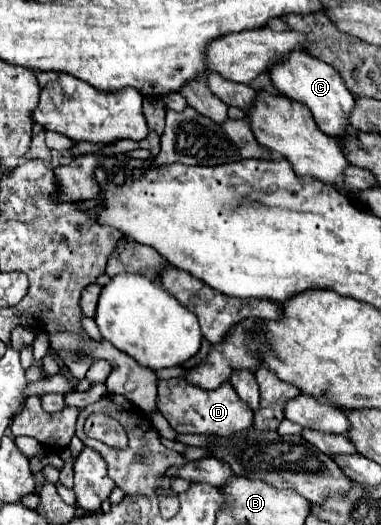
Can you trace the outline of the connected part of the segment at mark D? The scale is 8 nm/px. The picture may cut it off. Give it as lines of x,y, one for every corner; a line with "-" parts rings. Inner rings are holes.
185,379
159,381
157,407
177,433
197,433
197,435
229,435
247,429
253,423
253,409
237,397
231,385
225,381
213,391
205,391

